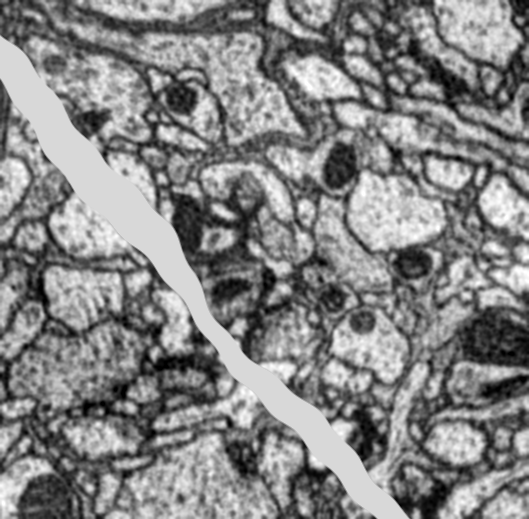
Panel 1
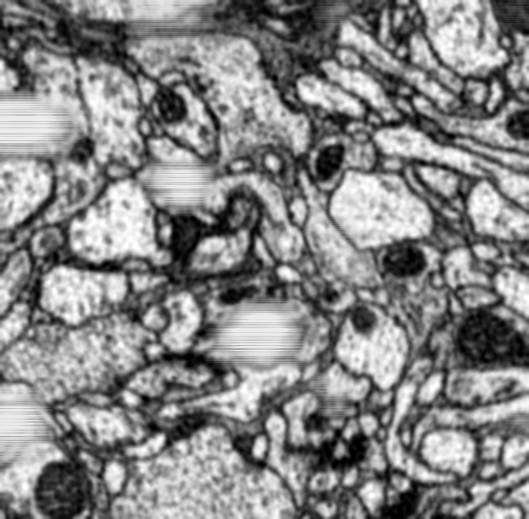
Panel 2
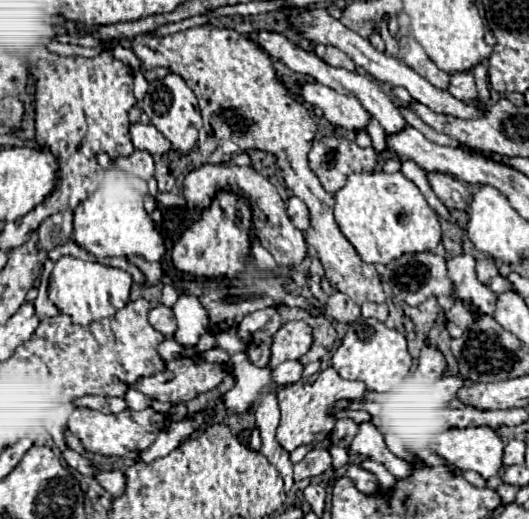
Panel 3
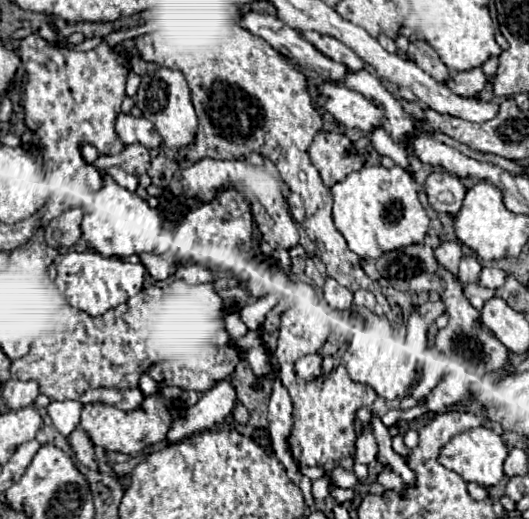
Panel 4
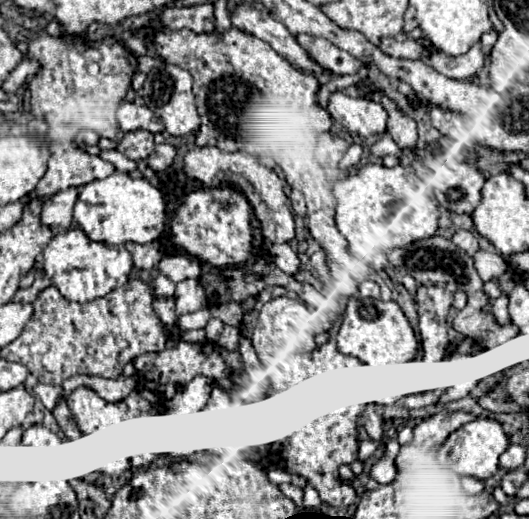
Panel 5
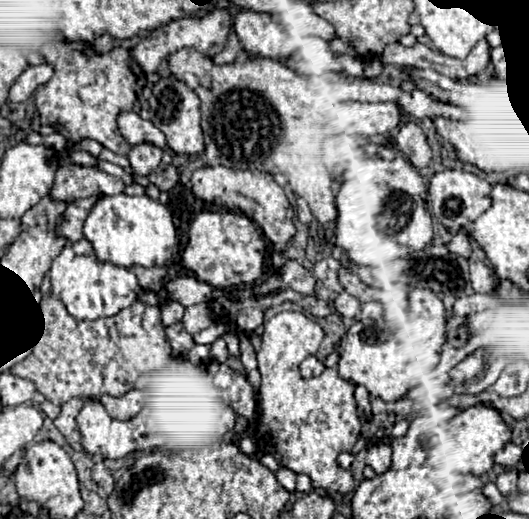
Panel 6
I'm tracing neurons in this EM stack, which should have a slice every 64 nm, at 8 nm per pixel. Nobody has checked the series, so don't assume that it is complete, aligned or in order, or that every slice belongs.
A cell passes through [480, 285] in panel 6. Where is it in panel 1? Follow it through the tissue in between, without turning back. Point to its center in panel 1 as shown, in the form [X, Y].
[491, 248]

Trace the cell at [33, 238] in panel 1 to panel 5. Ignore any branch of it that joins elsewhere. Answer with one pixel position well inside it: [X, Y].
[57, 214]

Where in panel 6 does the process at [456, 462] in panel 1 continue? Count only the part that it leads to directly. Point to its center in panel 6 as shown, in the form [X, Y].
[468, 445]

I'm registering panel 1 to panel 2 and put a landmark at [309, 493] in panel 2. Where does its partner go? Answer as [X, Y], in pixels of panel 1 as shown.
[293, 498]

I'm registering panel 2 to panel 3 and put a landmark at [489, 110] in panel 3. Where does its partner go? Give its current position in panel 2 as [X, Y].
[497, 110]

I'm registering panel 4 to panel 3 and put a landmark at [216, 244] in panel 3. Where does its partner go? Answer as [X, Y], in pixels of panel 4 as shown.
[216, 233]

